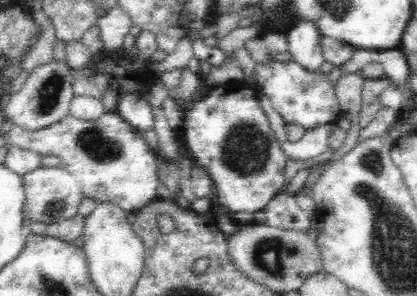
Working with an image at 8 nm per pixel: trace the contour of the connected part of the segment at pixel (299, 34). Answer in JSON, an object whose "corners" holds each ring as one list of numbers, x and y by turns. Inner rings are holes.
{"corners":[[300,20,293,29,287,31,286,37,286,50,291,59,307,71,320,73,325,59,319,45,319,32,311,24]]}

